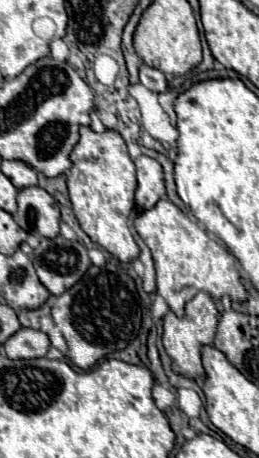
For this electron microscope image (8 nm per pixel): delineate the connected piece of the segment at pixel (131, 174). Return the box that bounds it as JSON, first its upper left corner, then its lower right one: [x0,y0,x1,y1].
[68,127,140,263]

